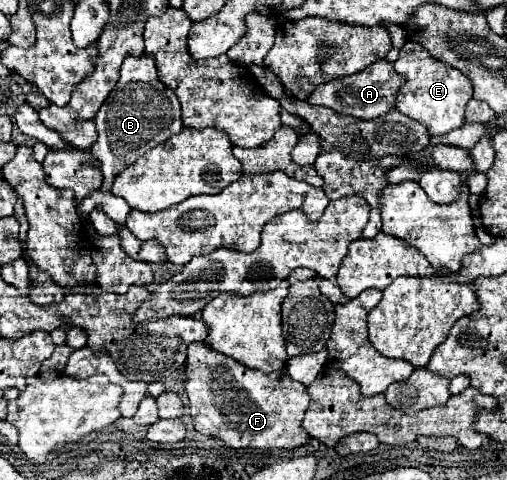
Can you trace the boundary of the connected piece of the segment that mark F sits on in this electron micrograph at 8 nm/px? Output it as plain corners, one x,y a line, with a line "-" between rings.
195,342
187,346
185,378
185,394
197,432
221,438
231,448
297,448
307,442
309,434
301,426
309,406
307,386
293,380
287,368
267,376

